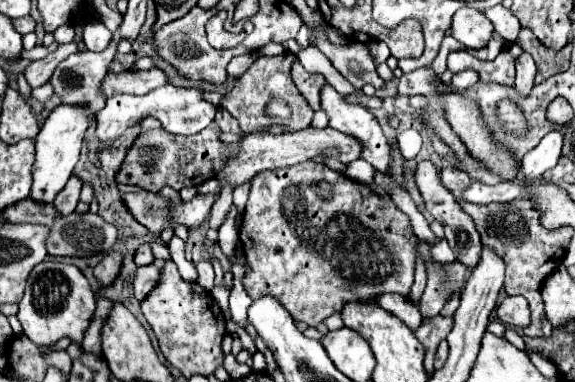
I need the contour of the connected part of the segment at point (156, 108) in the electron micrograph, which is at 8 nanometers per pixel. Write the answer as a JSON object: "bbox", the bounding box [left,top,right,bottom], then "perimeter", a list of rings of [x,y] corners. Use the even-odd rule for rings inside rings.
{"bbox":[96,86,216,144],"perimeter":[[[160,86],[144,96],[134,94],[114,94],[106,100],[106,106],[96,114],[96,136],[102,144],[114,144],[128,128],[132,128],[142,118],[154,116],[162,122],[162,128],[172,134],[196,134],[206,128],[214,120],[216,108],[208,100],[204,100],[202,88],[178,88],[178,86]]]}

